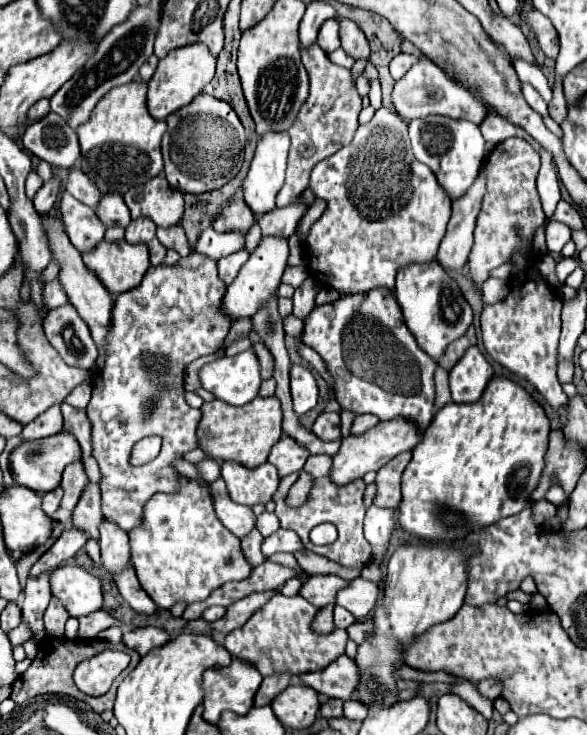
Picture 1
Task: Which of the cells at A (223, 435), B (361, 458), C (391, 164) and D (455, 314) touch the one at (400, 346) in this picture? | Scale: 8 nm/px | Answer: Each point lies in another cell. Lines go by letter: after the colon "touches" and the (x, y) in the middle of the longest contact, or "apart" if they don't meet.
A: apart
B: touches (403, 419)
C: touches (367, 292)
D: touches (410, 331)

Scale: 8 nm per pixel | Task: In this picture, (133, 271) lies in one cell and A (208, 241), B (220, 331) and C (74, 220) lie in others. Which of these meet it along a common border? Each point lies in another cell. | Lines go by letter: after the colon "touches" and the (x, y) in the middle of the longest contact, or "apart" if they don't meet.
A: apart
B: touches (136, 285)
C: touches (92, 247)

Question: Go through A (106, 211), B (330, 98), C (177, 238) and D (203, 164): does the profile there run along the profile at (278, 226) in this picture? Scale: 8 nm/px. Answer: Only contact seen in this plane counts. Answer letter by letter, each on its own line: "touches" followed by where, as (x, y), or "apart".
A: apart
B: touches (288, 205)
C: apart
D: apart

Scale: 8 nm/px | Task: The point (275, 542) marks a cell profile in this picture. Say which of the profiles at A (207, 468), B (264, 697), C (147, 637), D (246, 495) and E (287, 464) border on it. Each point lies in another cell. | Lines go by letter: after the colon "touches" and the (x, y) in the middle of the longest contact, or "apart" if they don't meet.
A: apart
B: apart
C: apart
D: apart
E: apart

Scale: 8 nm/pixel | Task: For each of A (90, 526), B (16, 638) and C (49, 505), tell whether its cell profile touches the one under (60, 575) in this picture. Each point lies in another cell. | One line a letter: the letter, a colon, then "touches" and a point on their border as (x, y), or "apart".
A: apart
B: apart
C: apart

